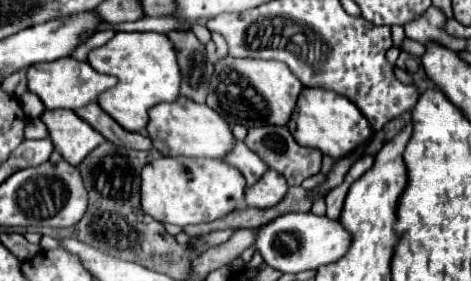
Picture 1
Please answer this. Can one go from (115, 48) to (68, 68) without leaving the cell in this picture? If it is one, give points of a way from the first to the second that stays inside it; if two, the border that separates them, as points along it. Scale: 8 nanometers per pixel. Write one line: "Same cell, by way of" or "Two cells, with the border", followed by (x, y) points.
Two cells, with the border (87, 62), (98, 73), (113, 75), (118, 78), (116, 86), (112, 87), (109, 91), (104, 91), (98, 97), (98, 102)

